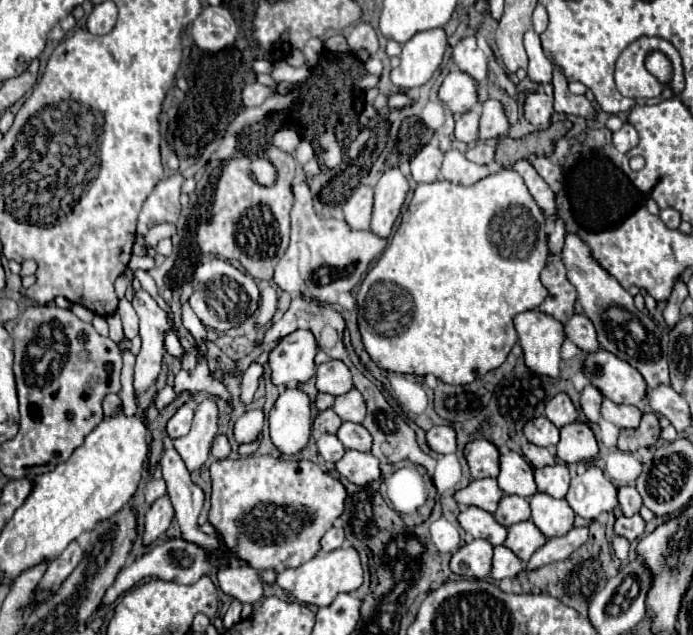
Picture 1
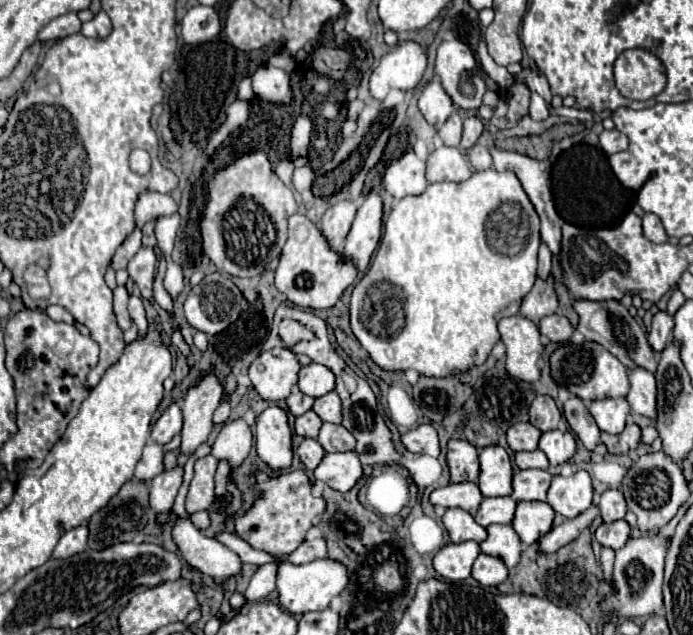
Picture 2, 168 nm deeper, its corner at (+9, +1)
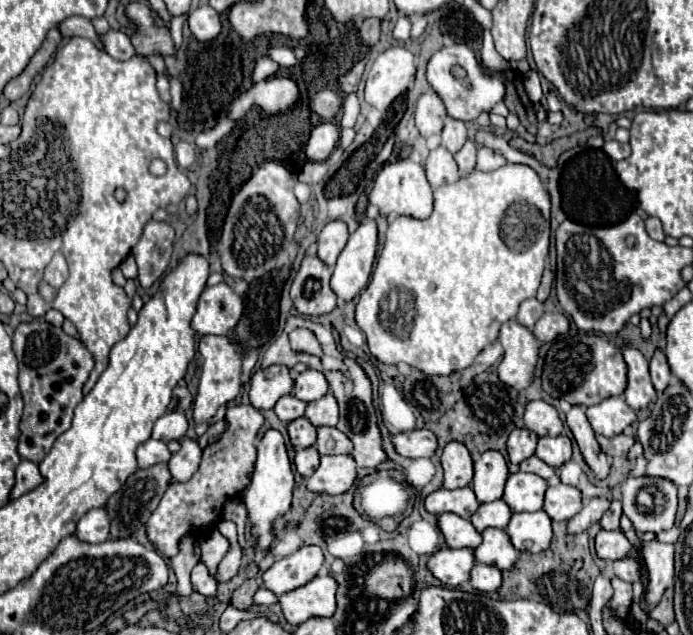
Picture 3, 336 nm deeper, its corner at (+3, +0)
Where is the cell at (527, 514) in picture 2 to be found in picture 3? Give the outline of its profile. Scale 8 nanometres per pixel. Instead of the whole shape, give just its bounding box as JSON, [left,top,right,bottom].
[506,511,552,553]

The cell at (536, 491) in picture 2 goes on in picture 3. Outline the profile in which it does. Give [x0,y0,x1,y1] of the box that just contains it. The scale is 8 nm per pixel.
[502,471,546,513]

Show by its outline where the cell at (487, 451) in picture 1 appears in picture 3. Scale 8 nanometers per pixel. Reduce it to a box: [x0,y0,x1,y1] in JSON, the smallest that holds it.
[440,441,474,489]

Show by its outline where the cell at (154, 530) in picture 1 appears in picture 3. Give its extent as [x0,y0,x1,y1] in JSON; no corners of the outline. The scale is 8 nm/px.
[168,437,202,481]

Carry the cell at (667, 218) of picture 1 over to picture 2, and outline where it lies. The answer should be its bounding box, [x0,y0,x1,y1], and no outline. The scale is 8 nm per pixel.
[642,214,668,242]

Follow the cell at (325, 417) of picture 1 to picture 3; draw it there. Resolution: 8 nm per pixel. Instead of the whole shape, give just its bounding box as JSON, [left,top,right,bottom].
[288,417,316,449]

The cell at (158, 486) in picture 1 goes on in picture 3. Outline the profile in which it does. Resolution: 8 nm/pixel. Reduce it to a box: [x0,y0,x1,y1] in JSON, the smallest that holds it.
[136,439,172,469]

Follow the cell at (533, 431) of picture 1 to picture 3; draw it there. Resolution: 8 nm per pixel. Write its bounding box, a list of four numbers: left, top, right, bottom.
[506,429,538,465]

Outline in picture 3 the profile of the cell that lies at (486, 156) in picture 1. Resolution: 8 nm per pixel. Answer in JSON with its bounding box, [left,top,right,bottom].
[476,147,508,171]

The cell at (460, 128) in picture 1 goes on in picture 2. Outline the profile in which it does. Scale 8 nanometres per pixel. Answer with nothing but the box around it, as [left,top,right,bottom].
[440,112,462,146]

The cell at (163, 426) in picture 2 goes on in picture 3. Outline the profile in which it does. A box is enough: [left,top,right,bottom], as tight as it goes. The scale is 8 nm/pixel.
[152,411,188,441]

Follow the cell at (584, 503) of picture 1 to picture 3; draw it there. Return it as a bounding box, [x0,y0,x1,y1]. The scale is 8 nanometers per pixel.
[542,483,582,521]

